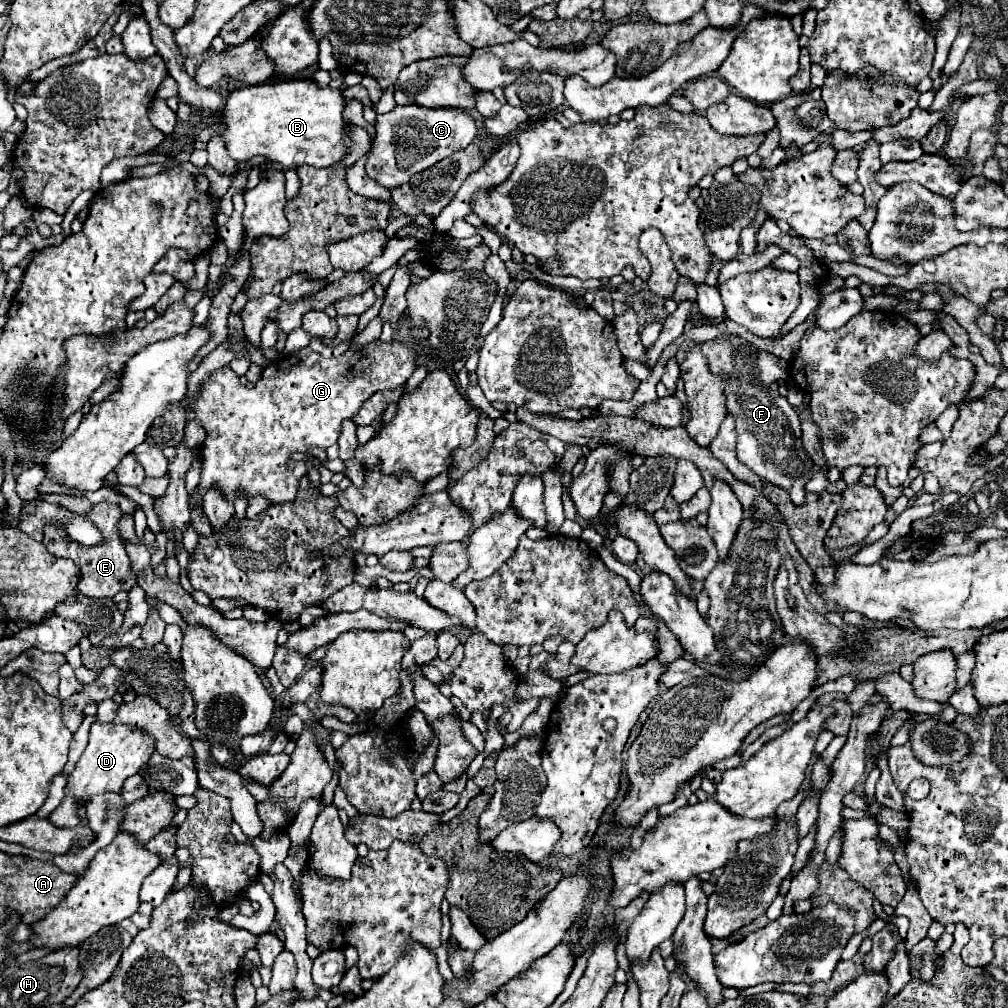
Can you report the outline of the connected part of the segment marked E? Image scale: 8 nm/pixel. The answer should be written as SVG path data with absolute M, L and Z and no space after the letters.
M96 504L92 508L88 518L102 530L102 536L104 536L104 542L98 546L82 546L78 542L72 542L60 528L56 528L52 524L46 524L46 528L44 528L43 544L48 548L48 552L58 558L68 558L74 564L80 564L80 570L82 570L80 592L88 598L112 598L120 590L128 592L136 584L136 576L132 574L128 554L124 552L122 536L116 530L120 516L122 516L122 512L116 504Z

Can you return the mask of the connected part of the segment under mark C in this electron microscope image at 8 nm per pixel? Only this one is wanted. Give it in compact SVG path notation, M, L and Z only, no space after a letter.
M418 104L396 106L388 114L378 114L374 122L376 134L372 142L372 152L366 160L366 174L380 186L392 190L410 176L434 166L436 162L448 158L450 154L466 148L474 142L478 130L472 114L460 108L424 108Z

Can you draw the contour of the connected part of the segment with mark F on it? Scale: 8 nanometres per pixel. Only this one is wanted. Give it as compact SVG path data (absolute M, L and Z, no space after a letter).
M718 336L716 340L704 342L702 352L708 358L708 364L712 366L710 370L714 374L724 376L724 382L726 382L726 408L728 408L728 412L732 416L736 416L736 432L738 432L736 452L738 452L738 460L744 466L748 466L754 474L758 474L760 478L788 490L794 504L802 504L804 494L806 494L804 484L812 476L812 460L808 460L808 456L806 456L806 452L802 448L798 414L794 412L794 408L790 406L790 402L784 396L780 396L778 392L774 392L770 388L772 382L776 382L780 378L788 378L788 362L782 360L782 358L776 358L774 354L754 350L744 338L738 338L738 336Z

